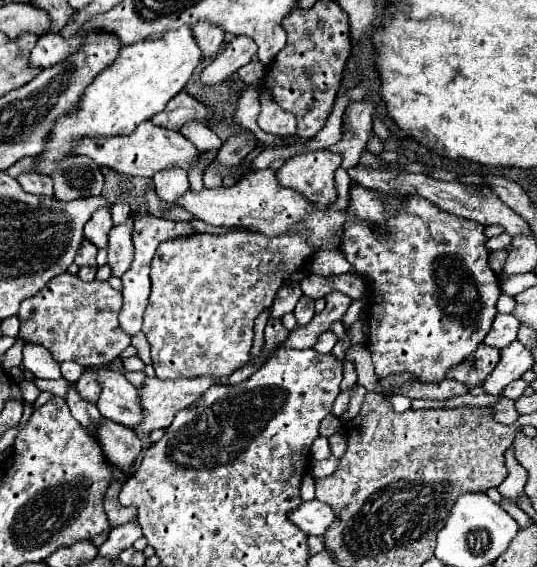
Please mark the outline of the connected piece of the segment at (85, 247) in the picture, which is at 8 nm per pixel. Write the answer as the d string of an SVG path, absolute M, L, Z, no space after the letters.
M84 240L84 244L82 244L82 252L78 252L78 260L76 260L76 264L78 266L92 266L92 268L96 268L98 264L96 264L96 248L94 248L94 244L90 244L88 240Z

